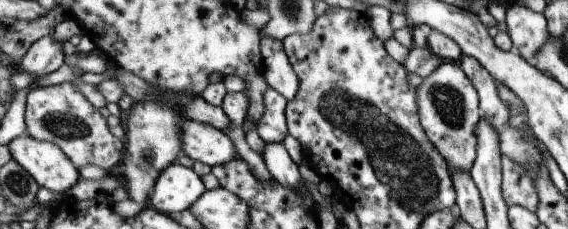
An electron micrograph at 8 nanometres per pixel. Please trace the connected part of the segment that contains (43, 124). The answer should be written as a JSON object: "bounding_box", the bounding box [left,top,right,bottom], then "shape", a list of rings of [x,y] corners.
{"bounding_box":[25,82,126,170],"shape":[[[72,82],[33,89],[27,97],[25,118],[27,133],[34,139],[56,143],[79,169],[95,165],[109,170],[123,161],[126,143],[112,135],[106,118]]]}

